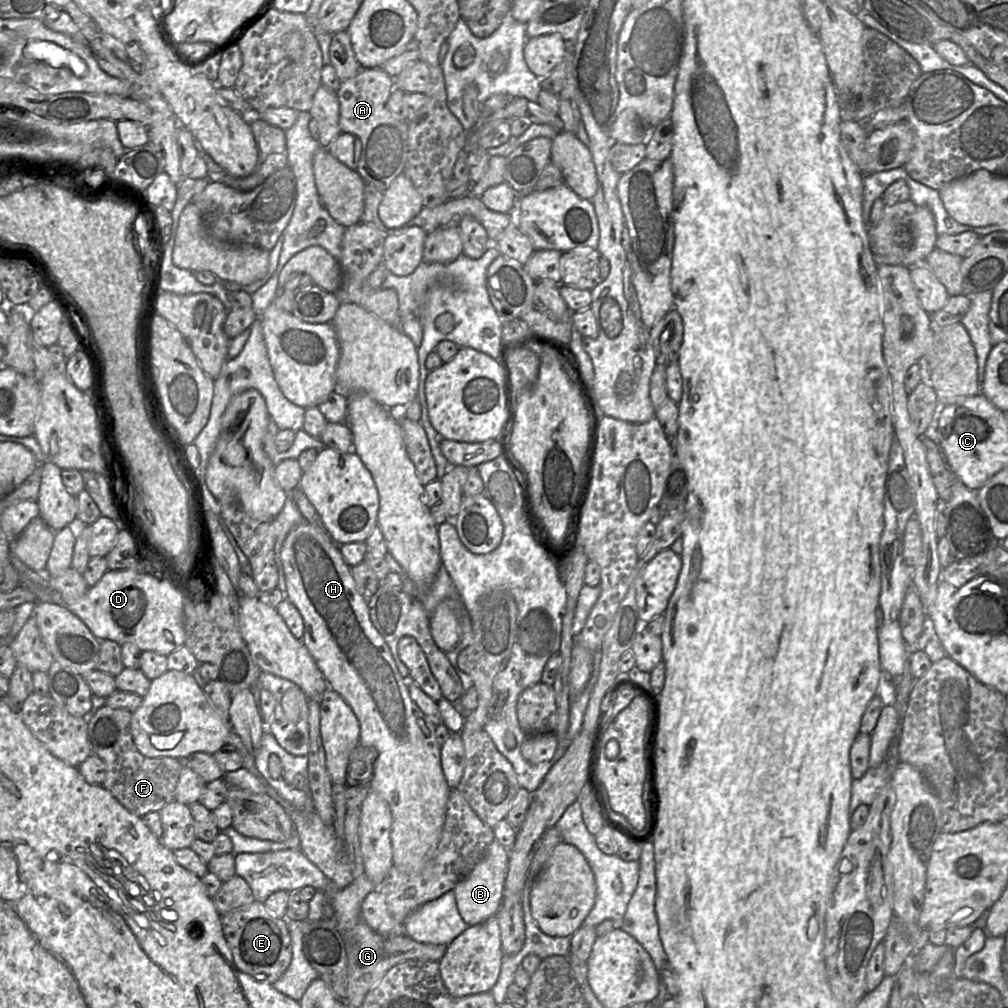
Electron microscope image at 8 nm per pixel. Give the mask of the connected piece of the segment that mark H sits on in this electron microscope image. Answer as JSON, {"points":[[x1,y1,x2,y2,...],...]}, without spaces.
{"points":[[307,521,291,529,280,549,280,562,285,577,285,598,295,605,303,618,303,644,329,688,341,695,357,717,360,726,359,743,373,747,377,752,369,791,381,796,391,811,393,865,401,870,419,871,436,850,451,791,441,767,441,745,436,740,436,725,411,699,409,680,400,675,388,645,370,620,367,601,356,588,351,567,340,554,339,545,325,529]]}

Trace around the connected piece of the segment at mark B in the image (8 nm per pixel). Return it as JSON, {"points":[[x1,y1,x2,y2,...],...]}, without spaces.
{"points":[[494,840,480,861,455,885,453,891,457,909,469,926,484,922,499,911,508,869,508,855,508,849]]}

